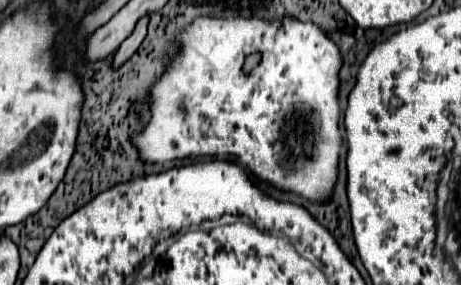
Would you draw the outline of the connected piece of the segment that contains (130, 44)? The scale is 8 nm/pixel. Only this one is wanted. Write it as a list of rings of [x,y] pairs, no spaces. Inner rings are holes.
[[[143,18],[139,24],[137,24],[137,28],[133,30],[133,34],[117,48],[117,52],[115,52],[115,56],[113,56],[113,68],[121,68],[133,54],[135,54],[135,50],[139,48],[139,44],[143,42],[143,38],[145,38],[145,34],[147,34],[147,22],[149,22],[149,18]]]

